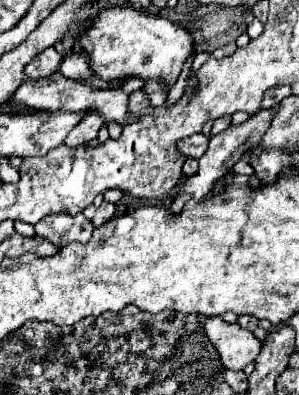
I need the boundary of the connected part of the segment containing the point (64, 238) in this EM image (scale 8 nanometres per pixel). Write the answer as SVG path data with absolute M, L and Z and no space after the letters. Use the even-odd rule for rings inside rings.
M57 213L51 217L41 219L35 227L35 233L51 243L55 243L59 249L79 241L79 243L87 243L91 233L93 233L93 225L89 219L85 219L83 213L73 215L65 215L65 213Z

